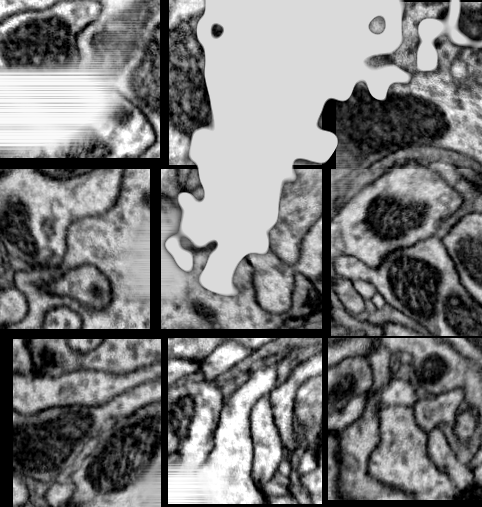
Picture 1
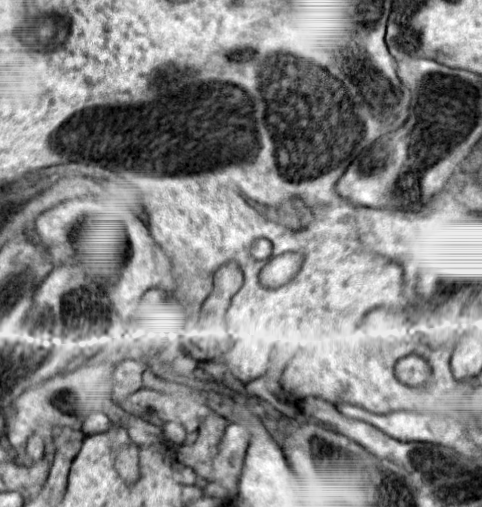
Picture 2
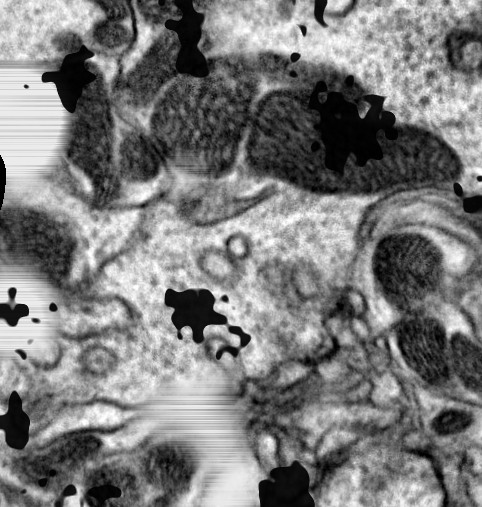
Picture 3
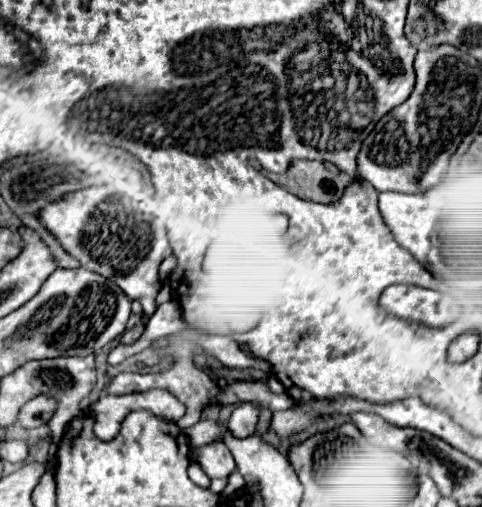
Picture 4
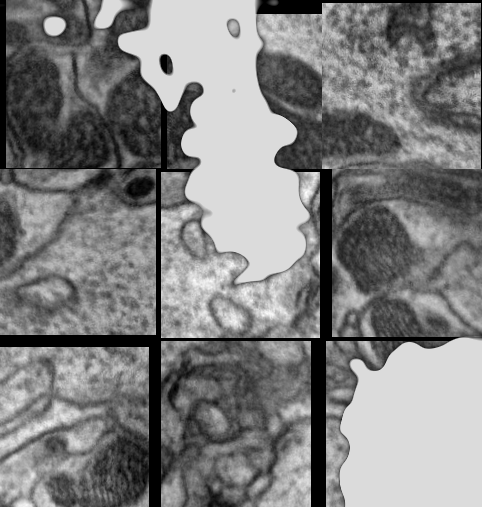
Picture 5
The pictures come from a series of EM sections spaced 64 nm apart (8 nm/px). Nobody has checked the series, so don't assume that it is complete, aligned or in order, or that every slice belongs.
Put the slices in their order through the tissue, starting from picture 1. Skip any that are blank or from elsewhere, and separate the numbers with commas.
1, 2, 3, 4, 5

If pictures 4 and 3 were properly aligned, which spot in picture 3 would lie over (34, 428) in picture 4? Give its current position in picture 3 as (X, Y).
(469, 473)

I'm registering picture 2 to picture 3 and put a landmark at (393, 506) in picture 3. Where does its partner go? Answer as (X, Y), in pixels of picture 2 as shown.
(111, 486)

